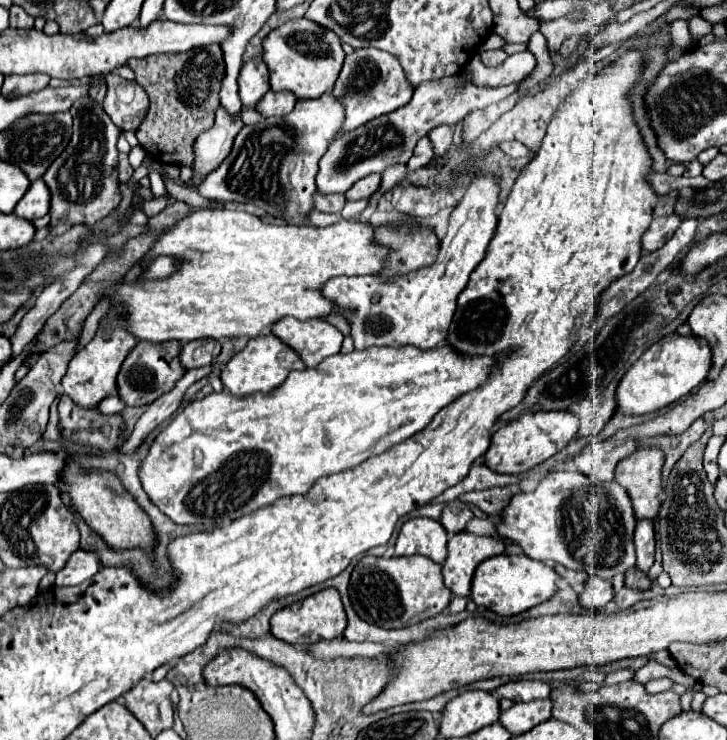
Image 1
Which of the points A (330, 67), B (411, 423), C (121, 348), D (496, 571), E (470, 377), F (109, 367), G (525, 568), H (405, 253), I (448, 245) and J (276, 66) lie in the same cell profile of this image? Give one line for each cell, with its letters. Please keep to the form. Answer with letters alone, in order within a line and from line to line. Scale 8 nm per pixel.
A J
B E
C F
D G
H
I

